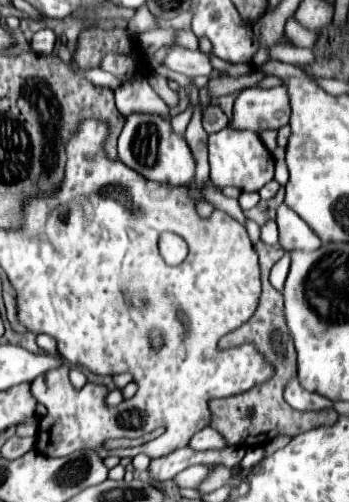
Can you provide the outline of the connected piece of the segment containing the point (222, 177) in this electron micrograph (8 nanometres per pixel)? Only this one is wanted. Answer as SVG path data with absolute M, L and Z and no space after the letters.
M229 127L209 135L209 167L211 181L217 187L237 187L242 192L257 192L273 179L273 157L261 143L257 133L233 131Z

